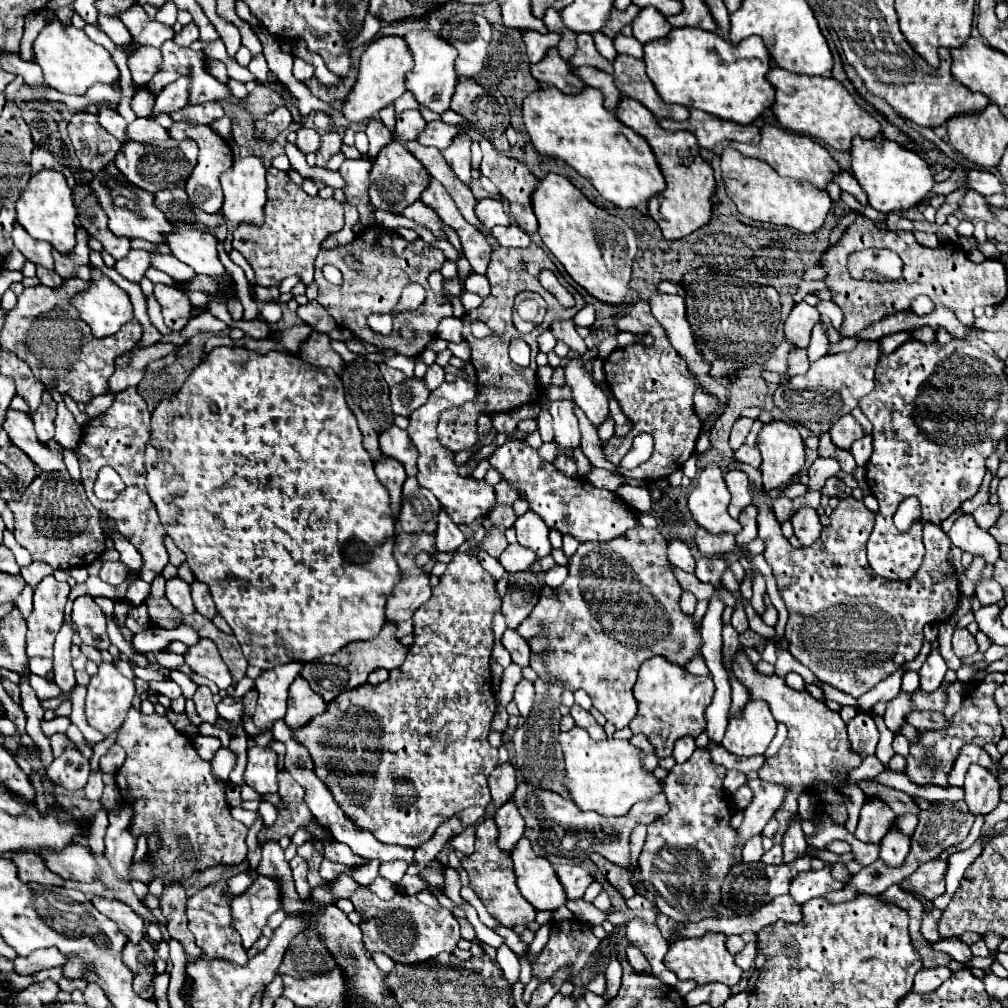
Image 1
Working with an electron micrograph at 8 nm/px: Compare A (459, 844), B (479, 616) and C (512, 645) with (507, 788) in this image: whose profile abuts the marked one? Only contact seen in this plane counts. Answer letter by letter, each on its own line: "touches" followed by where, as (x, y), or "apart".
A: apart
B: touches (488, 785)
C: apart

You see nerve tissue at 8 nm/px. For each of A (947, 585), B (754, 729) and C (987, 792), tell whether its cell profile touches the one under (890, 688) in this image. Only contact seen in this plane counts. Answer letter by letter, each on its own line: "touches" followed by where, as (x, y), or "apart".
A: touches (878, 683)
B: apart
C: apart

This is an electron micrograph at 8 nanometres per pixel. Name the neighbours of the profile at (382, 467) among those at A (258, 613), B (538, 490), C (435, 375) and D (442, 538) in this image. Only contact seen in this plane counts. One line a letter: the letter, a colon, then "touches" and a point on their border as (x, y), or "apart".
A: touches (384, 487)
B: apart
C: apart
D: apart

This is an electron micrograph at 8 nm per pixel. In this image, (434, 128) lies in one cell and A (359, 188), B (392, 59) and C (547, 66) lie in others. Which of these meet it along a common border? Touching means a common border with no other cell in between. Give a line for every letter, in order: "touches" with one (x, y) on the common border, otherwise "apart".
A: apart
B: apart
C: apart

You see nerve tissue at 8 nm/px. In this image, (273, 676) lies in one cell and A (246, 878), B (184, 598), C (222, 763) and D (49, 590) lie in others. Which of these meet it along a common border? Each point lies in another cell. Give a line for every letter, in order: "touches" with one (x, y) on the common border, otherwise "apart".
A: apart
B: apart
C: apart
D: apart

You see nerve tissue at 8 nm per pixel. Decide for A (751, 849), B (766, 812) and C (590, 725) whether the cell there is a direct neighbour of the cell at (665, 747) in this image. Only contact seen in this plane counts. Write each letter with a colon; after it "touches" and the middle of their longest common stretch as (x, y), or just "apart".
A: apart
B: apart
C: apart

